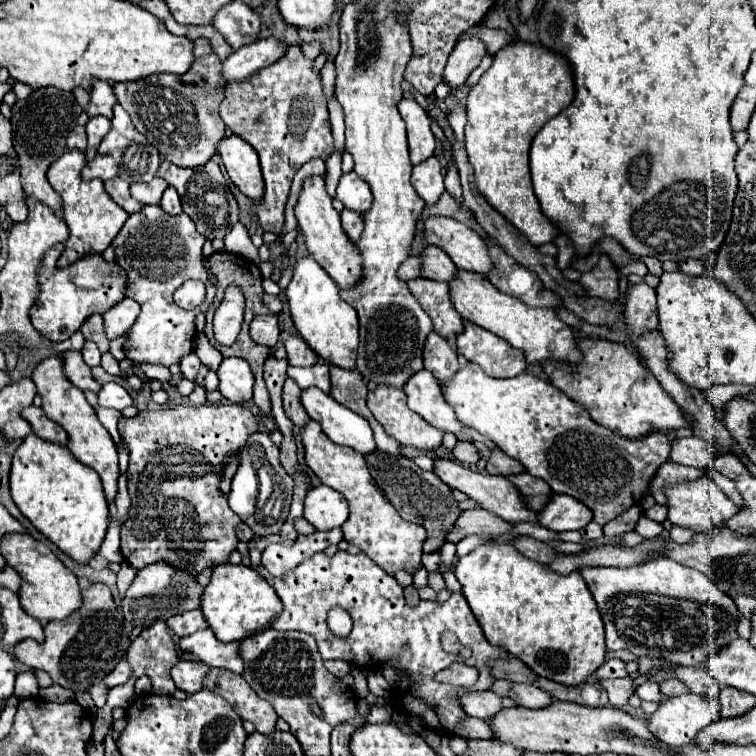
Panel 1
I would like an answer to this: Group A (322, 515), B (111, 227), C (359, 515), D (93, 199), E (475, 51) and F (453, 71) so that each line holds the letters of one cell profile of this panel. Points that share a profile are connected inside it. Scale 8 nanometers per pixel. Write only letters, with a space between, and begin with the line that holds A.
A
B D
C
E F

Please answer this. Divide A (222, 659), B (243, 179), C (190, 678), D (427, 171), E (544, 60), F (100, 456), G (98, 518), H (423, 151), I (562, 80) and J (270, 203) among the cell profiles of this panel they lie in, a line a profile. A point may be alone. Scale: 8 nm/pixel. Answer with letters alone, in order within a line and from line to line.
A
B
C
D
E I
F
G
H
J

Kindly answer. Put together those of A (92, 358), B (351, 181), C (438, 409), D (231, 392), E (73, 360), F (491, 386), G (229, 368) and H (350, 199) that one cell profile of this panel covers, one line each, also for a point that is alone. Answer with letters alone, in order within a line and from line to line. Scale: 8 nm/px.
A
B H
C
D G
E
F

